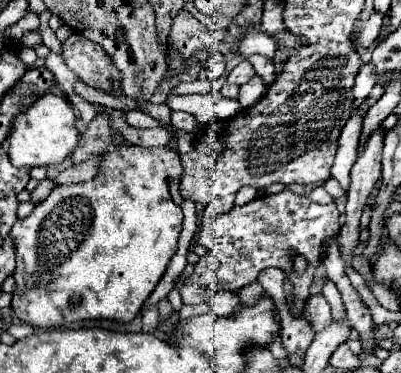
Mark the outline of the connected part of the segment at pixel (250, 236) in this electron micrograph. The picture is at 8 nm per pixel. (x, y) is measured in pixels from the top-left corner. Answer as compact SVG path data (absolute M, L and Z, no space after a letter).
M288 189L278 193L278 195L256 197L252 203L248 203L244 207L232 207L228 213L204 217L199 225L197 243L204 245L208 249L208 253L204 257L200 257L200 261L194 265L194 273L180 287L182 303L190 303L190 305L194 305L194 303L208 303L220 291L238 293L244 285L254 283L256 277L258 277L258 271L262 271L264 267L280 267L280 269L284 269L288 273L290 283L294 285L290 311L292 311L294 317L300 317L302 309L304 309L304 303L310 297L310 285L312 285L314 271L306 271L304 275L296 275L294 273L294 257L290 255L290 251L296 251L296 255L302 255L308 261L310 267L316 267L320 263L320 259L322 259L324 243L328 239L336 237L340 233L340 229L342 229L340 213L338 213L334 203L332 205L318 205L318 203L312 203L308 197L296 195L294 191L288 191Z

